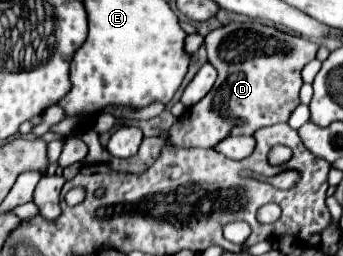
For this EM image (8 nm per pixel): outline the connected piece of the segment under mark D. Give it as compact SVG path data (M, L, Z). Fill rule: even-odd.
M245 22L245 24L227 24L205 36L205 48L209 62L217 68L219 76L211 92L197 102L197 106L189 108L171 128L167 138L145 138L137 156L117 160L109 156L109 152L101 146L99 134L95 130L85 132L81 138L89 146L89 154L85 158L87 164L101 162L109 164L115 172L141 174L157 156L161 156L161 148L213 148L227 136L251 136L255 130L273 126L279 122L287 122L291 112L299 104L299 90L303 86L301 68L311 62L317 54L317 44L299 36L291 36L277 28L265 26L261 22Z

